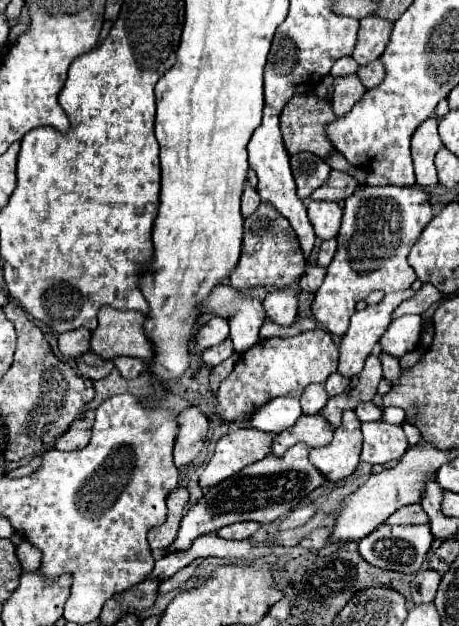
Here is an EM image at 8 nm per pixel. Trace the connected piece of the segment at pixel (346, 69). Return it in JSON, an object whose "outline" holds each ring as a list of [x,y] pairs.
{"outline":[[[342,57],[342,59],[338,59],[338,61],[332,65],[330,75],[332,75],[332,77],[352,75],[352,73],[356,73],[356,71],[358,71],[358,67],[360,67],[360,65],[356,65],[356,61],[354,61],[352,57]]]}

